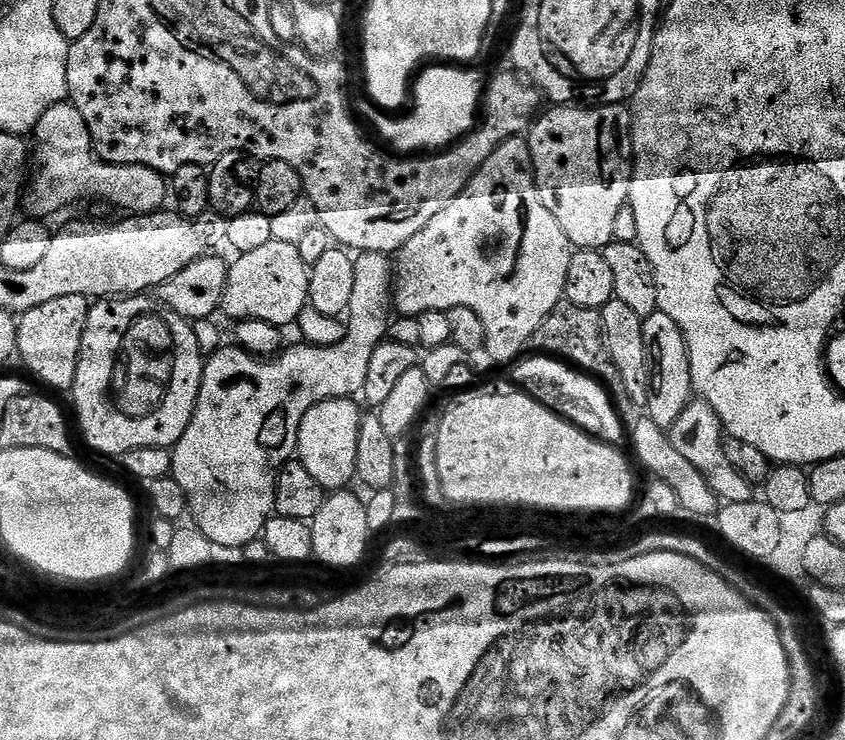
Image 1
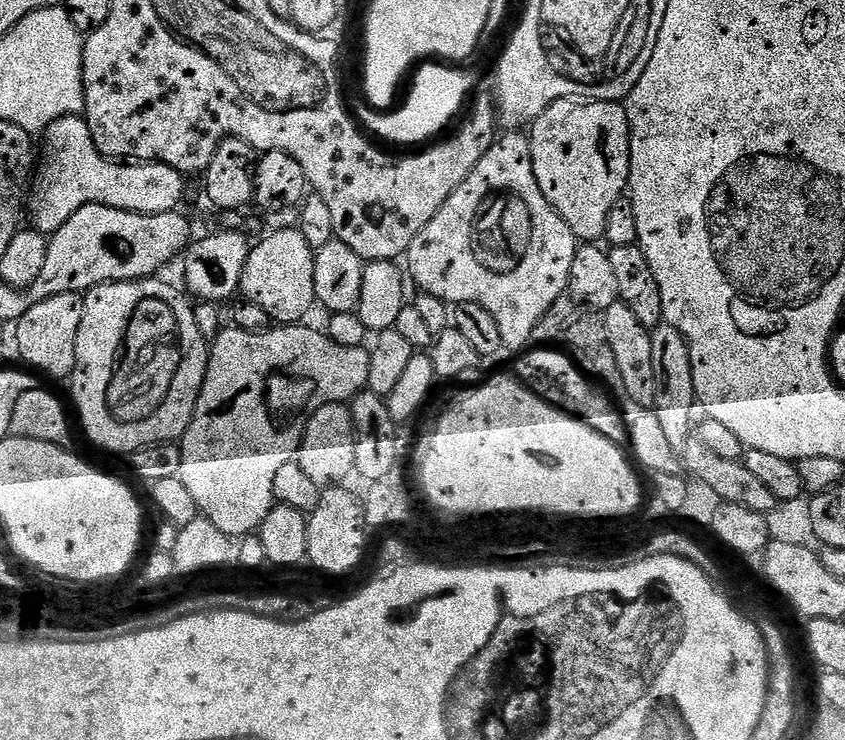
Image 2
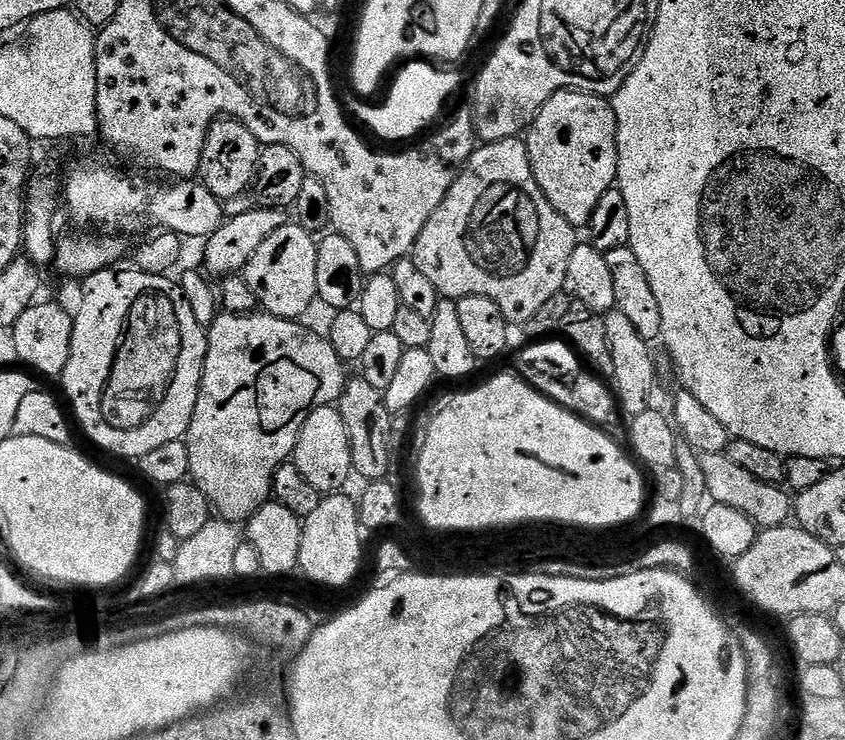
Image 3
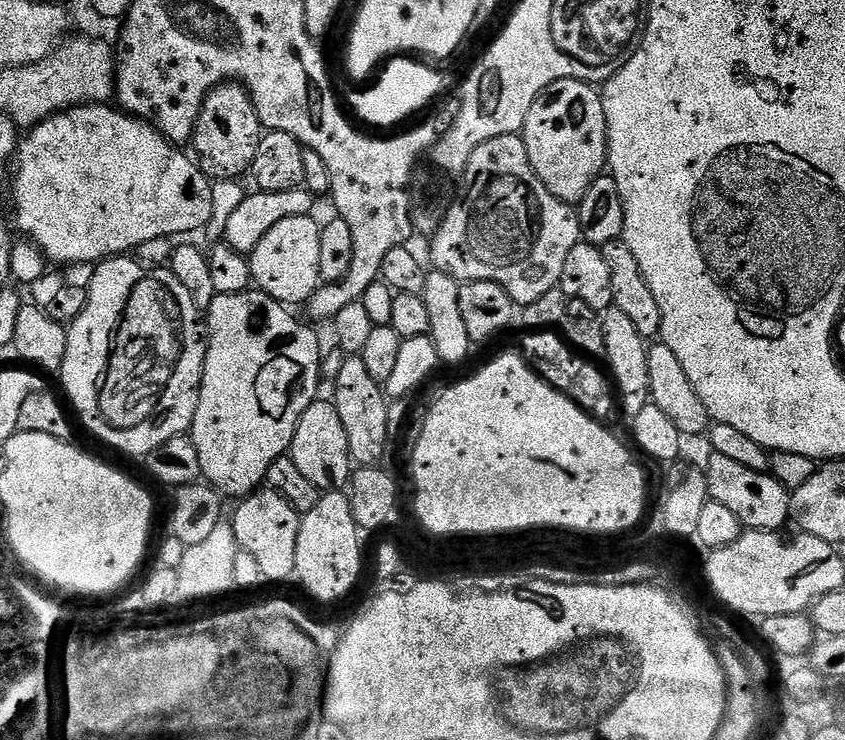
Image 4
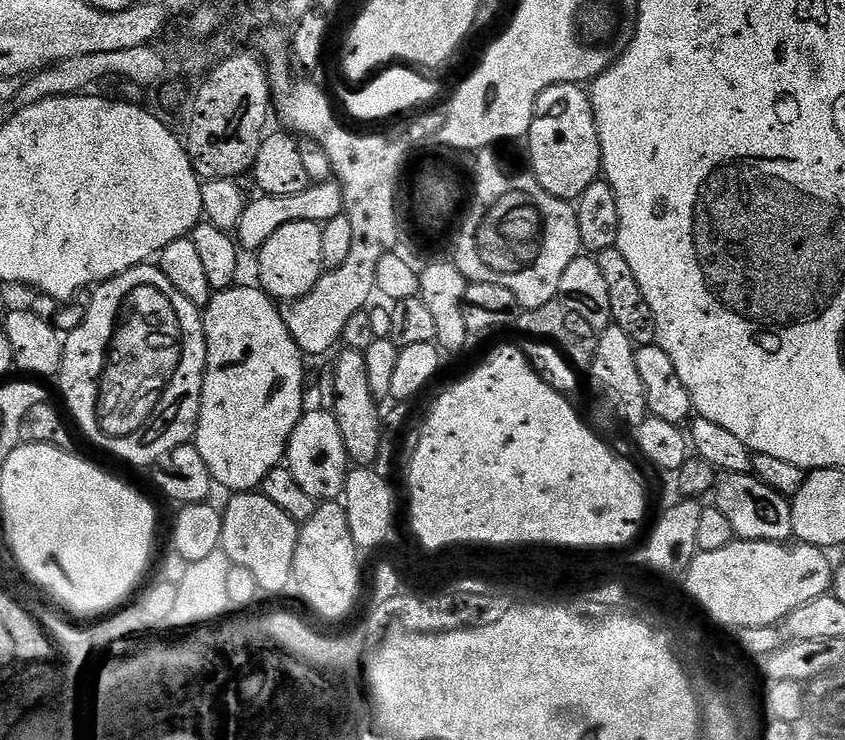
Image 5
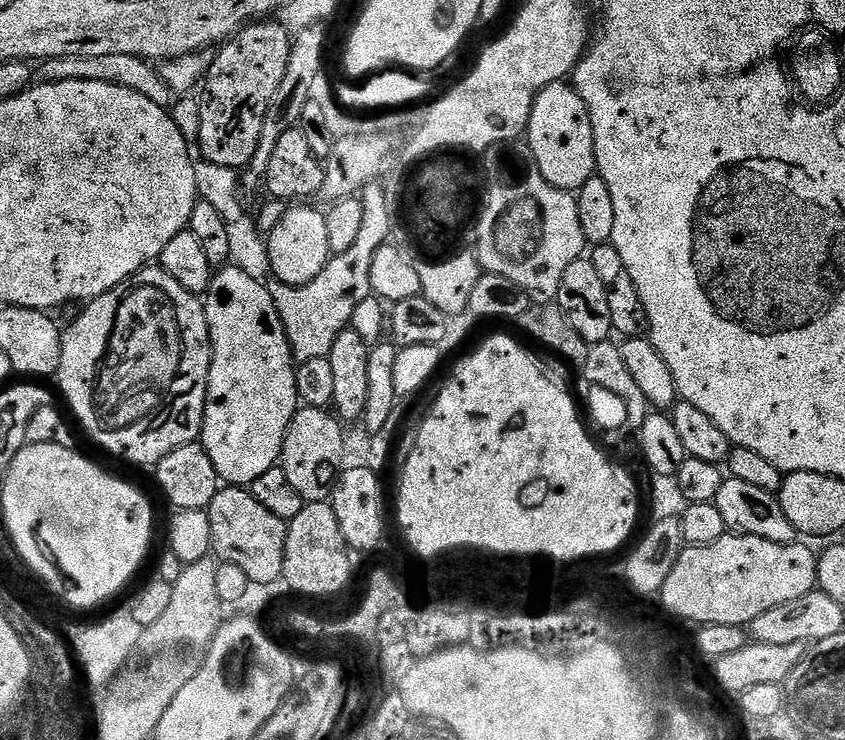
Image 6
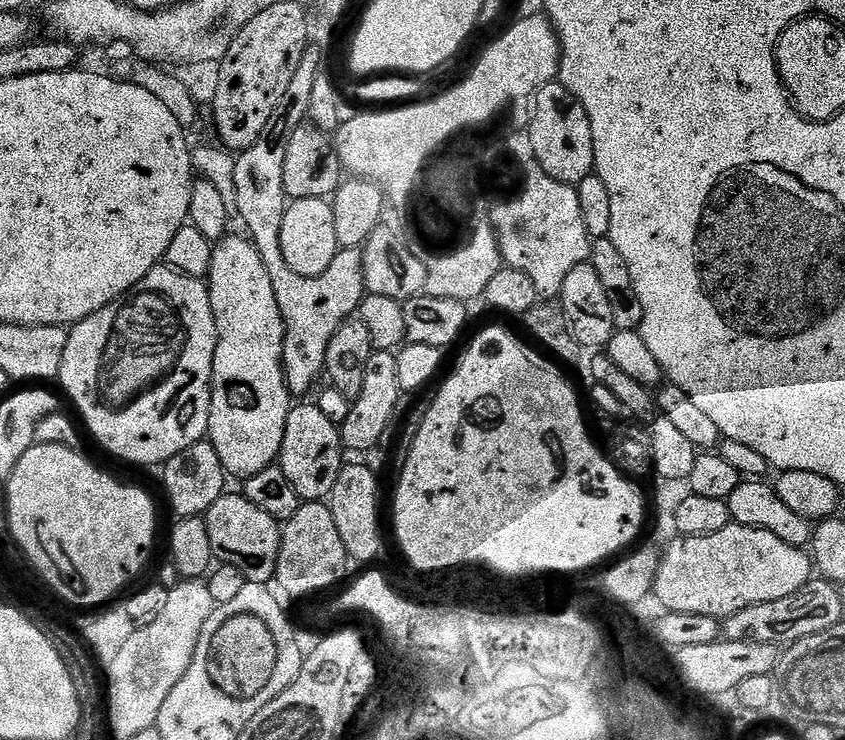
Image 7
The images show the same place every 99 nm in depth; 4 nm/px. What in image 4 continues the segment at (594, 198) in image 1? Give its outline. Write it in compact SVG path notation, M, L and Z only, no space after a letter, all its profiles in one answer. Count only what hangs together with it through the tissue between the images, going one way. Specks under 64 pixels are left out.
M583 80L561 83L533 106L522 133L523 155L543 191L569 206L579 205L608 163L604 97L592 88L595 87Z

